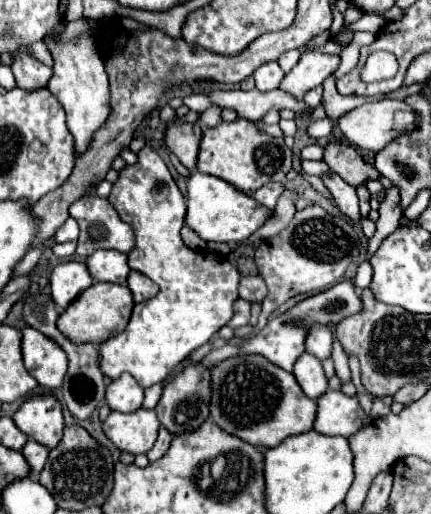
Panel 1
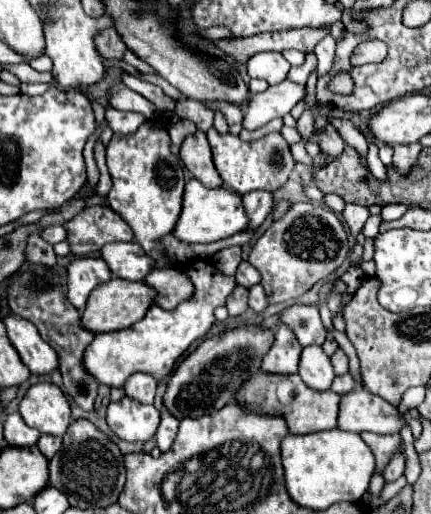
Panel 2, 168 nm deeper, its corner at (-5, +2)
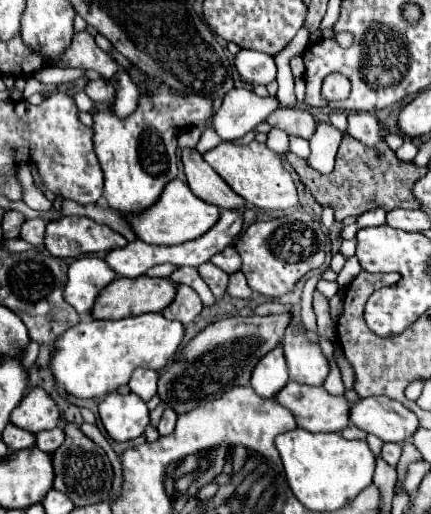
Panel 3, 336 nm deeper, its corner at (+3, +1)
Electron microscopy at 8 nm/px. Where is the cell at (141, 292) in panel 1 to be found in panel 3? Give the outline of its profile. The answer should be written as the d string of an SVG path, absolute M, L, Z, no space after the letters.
M177 285L177 297L163 311L163 317L173 319L173 321L181 321L183 325L187 325L201 313L201 309L203 309L203 303L201 303L199 295L187 285Z

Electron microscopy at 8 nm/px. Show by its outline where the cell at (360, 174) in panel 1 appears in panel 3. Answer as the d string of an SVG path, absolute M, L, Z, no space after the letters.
M279 107L277 111L273 111L273 115L269 115L267 123L271 127L283 129L287 135L297 135L303 139L309 139L317 127L315 119L309 111L291 109L291 107Z

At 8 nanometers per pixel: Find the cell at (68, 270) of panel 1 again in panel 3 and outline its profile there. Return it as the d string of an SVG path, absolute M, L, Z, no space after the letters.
M81 257L69 265L69 279L65 285L65 299L83 315L91 313L101 289L117 279L117 273L99 257Z

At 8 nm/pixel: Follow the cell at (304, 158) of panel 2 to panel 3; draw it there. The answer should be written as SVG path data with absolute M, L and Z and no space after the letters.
M271 129L271 131L267 133L267 145L269 145L275 153L283 155L283 153L289 151L289 137L287 137L287 133L281 131L281 129Z

